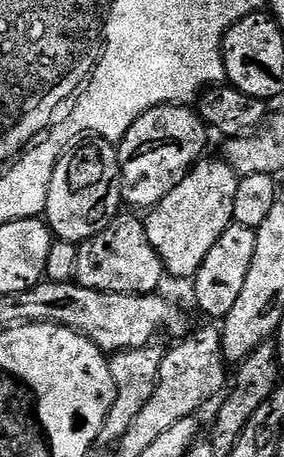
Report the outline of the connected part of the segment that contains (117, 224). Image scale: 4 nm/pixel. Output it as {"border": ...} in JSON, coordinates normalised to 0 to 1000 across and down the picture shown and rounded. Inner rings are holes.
{"border":[[[423,464],[342,516],[275,532],[264,624],[373,643],[542,643],[563,630],[581,593],[567,560],[525,534],[518,499],[500,475]]]}

